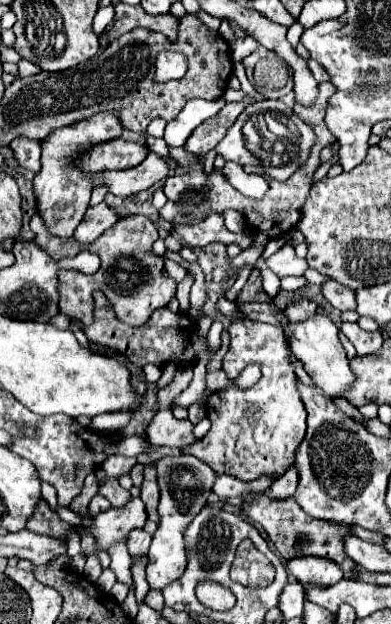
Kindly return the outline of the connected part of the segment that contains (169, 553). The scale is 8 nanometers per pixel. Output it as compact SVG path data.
M179 454L179 456L165 456L155 464L157 470L157 482L161 490L159 500L159 528L153 534L153 542L149 548L149 564L147 564L147 582L151 590L163 590L171 582L183 576L187 568L187 556L185 556L185 540L183 532L191 524L191 520L201 512L201 508L207 504L209 492L215 484L215 472L201 460L197 460L191 454Z

